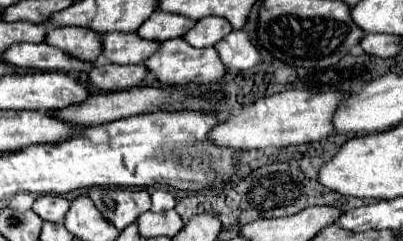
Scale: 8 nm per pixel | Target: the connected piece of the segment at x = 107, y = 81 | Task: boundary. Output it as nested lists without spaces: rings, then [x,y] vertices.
[[[105,63],[95,65],[89,73],[89,79],[95,87],[101,91],[119,91],[137,87],[147,77],[147,69],[143,65],[117,65],[117,63]]]

